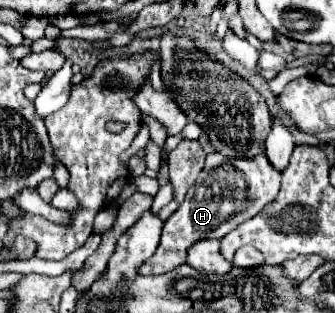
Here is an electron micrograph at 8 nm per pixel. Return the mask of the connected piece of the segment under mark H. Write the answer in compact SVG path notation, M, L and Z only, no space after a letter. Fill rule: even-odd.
M216 152L206 154L200 178L196 178L192 190L188 190L188 198L184 198L178 210L164 222L156 254L138 268L138 274L164 274L180 264L186 264L186 252L194 242L206 238L220 240L240 226L240 222L254 218L266 204L270 204L280 190L280 180L282 172L278 172L264 154L254 158L228 158Z

